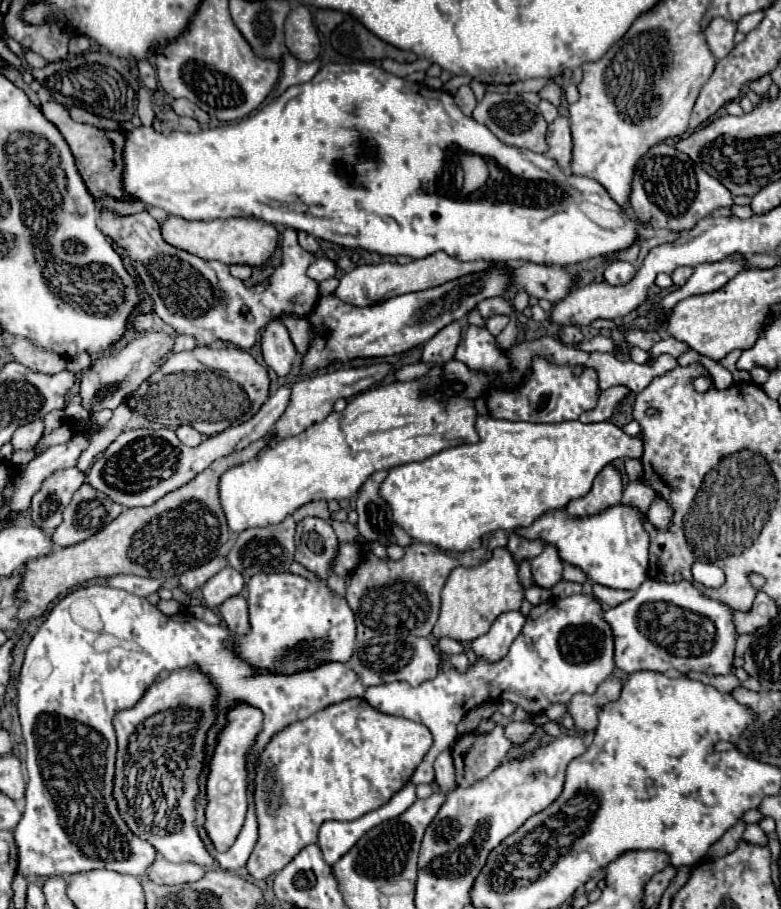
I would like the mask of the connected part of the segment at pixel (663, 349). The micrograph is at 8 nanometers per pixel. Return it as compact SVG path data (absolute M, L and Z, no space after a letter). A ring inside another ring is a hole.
M663 337L657 345L653 345L651 355L653 355L653 359L657 359L661 353L669 353L669 355L673 355L673 357L679 357L685 349L687 349L685 343L677 341L677 339L673 339L673 337Z

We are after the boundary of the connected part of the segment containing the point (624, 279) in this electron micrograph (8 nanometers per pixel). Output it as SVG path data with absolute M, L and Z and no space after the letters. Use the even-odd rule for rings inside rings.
M615 261L605 269L605 281L609 285L625 285L633 279L633 275L637 273L637 269L631 263L625 261Z

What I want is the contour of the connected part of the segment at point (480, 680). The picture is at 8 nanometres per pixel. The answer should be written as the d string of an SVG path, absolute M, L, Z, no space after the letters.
M571 595L567 599L551 599L535 605L523 631L499 663L489 665L479 659L467 673L455 669L441 673L433 683L437 693L443 695L419 695L419 687L397 681L369 687L365 700L381 713L417 721L431 731L433 745L411 777L411 781L419 785L435 781L433 763L437 755L457 739L457 723L475 705L491 699L511 701L533 715L545 711L549 703L569 703L575 693L593 693L613 669L613 637L603 619L601 603L591 595Z

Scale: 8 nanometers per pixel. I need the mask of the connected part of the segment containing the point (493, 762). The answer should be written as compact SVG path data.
M495 725L495 729L487 735L463 735L457 739L455 749L451 751L457 769L457 783L461 787L467 787L477 779L483 779L499 765L499 761L507 757L511 747L513 743L505 739L501 725Z

